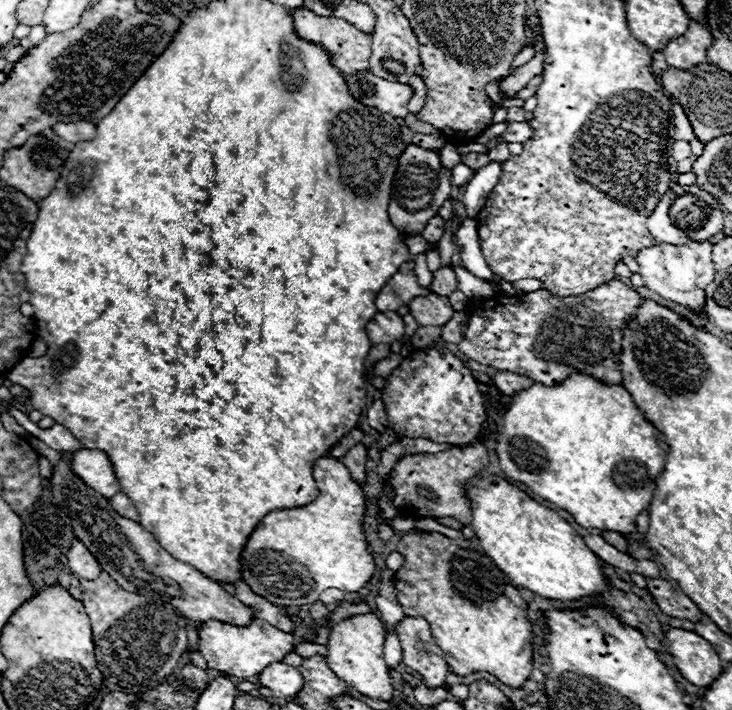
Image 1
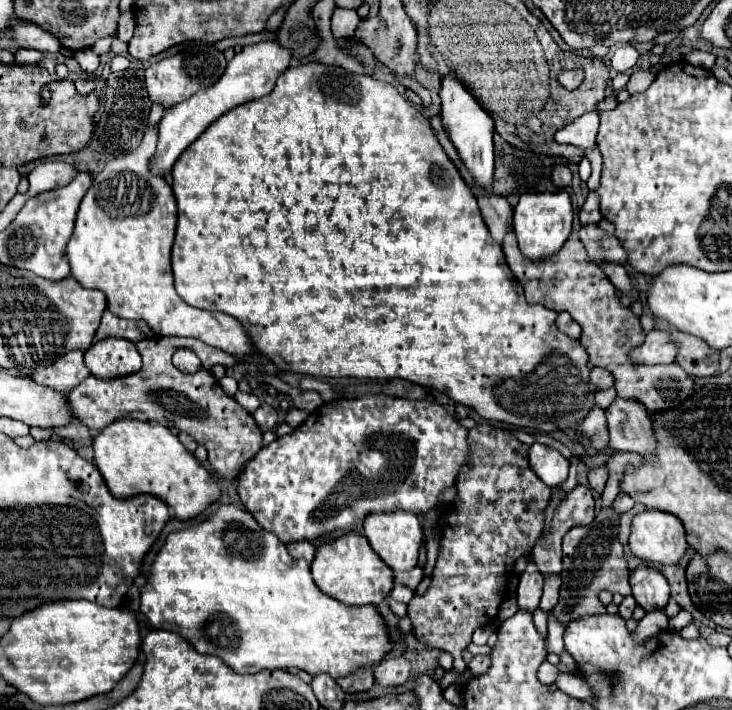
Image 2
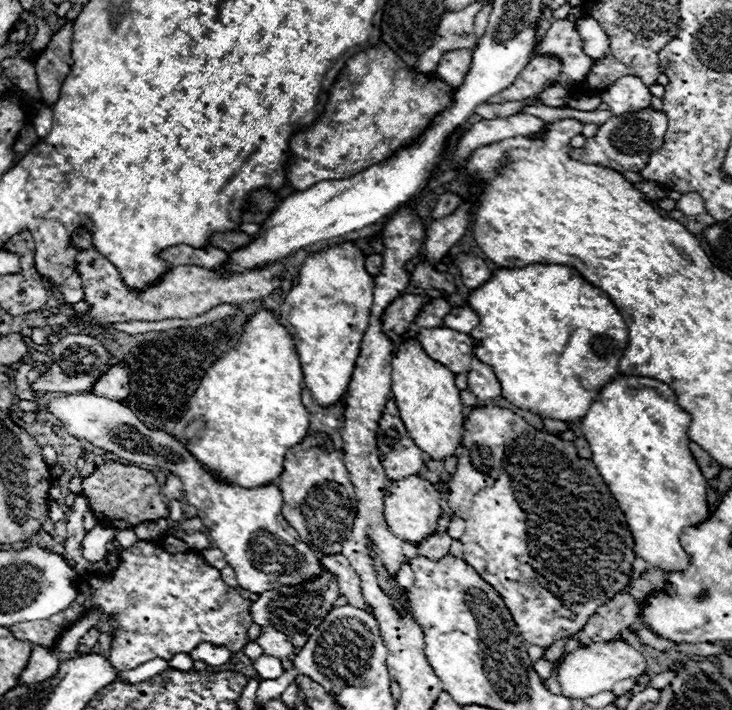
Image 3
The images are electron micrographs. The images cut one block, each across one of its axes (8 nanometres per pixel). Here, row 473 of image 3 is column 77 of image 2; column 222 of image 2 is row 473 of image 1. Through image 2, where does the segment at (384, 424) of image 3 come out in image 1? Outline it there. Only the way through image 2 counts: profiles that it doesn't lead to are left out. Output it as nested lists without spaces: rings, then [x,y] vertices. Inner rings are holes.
[[[356,444],[344,458],[342,462],[346,464],[346,468],[350,470],[352,478],[358,482],[358,484],[364,484],[364,446],[362,444]],[[482,444],[450,448],[436,454],[404,456],[392,470],[388,484],[394,488],[394,506],[400,514],[412,518],[456,518],[470,526],[472,508],[466,496],[466,482],[488,466],[488,452]]]

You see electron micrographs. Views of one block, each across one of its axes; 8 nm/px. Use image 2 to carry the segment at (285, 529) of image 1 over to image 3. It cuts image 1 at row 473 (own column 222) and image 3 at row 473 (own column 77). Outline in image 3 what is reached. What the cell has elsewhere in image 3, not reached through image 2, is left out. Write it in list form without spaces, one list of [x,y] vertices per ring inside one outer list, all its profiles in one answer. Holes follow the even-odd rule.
[[[260,308],[244,324],[244,332],[234,348],[226,350],[214,362],[190,398],[188,412],[176,424],[174,436],[218,476],[236,482],[244,488],[254,488],[274,482],[284,470],[284,454],[290,446],[298,444],[308,434],[308,410],[300,400],[302,394],[302,368],[294,338],[276,322],[270,310]]]

